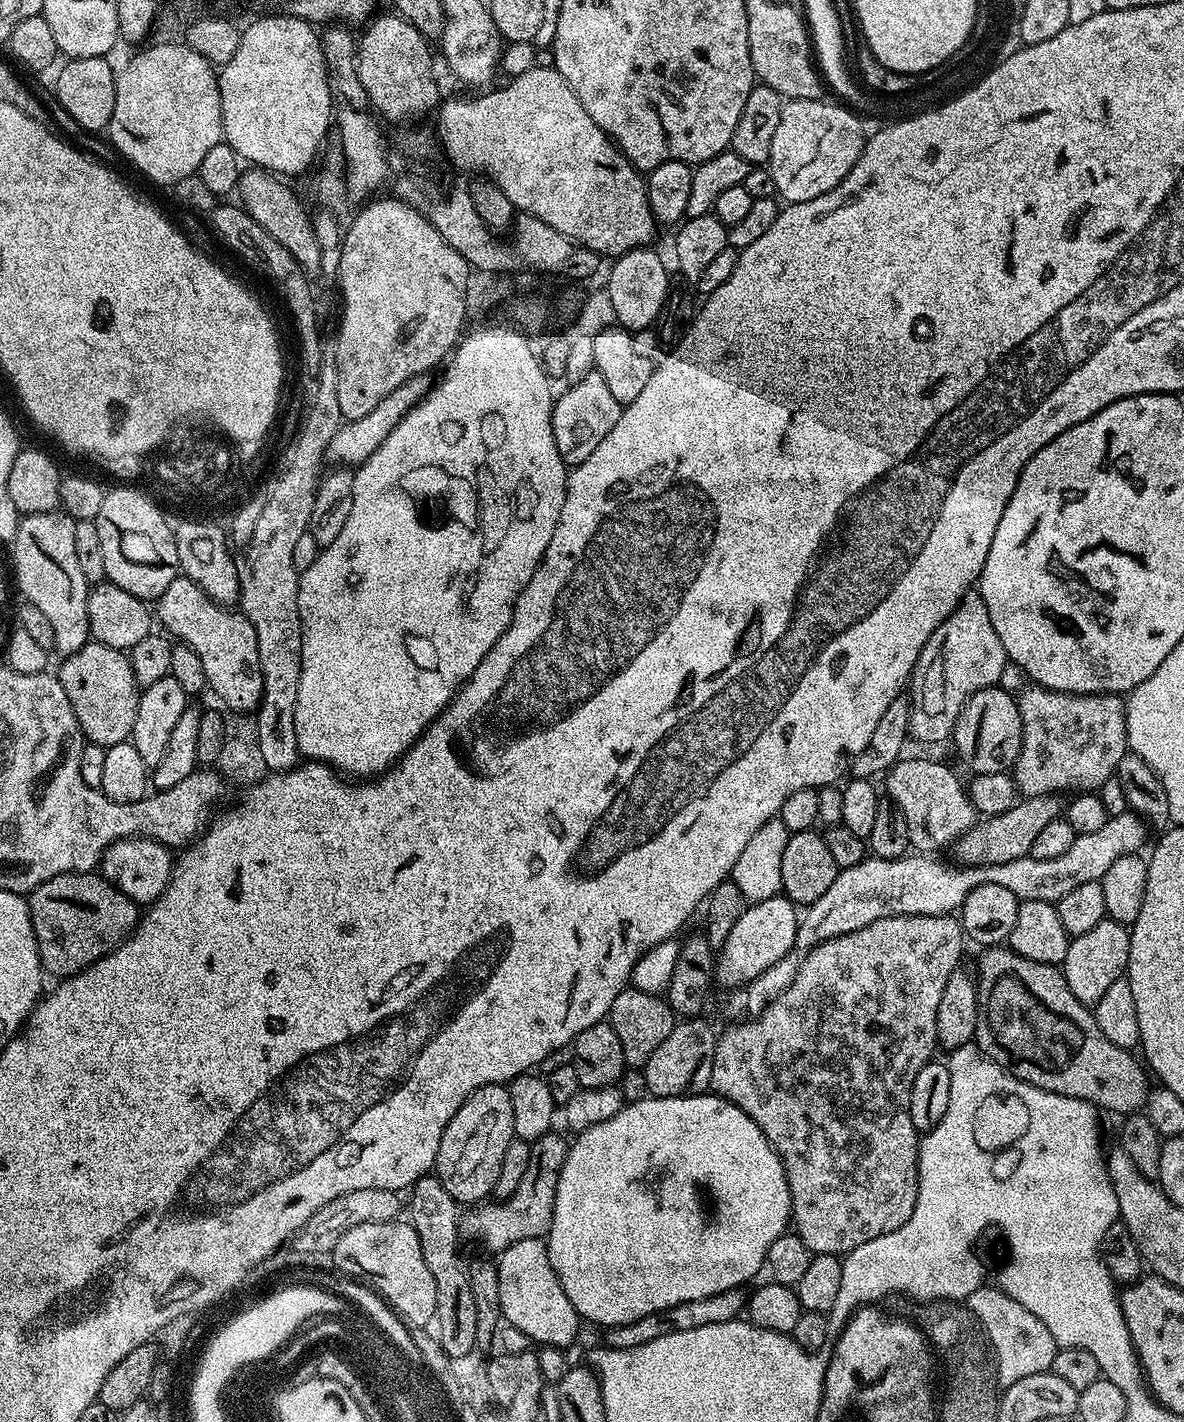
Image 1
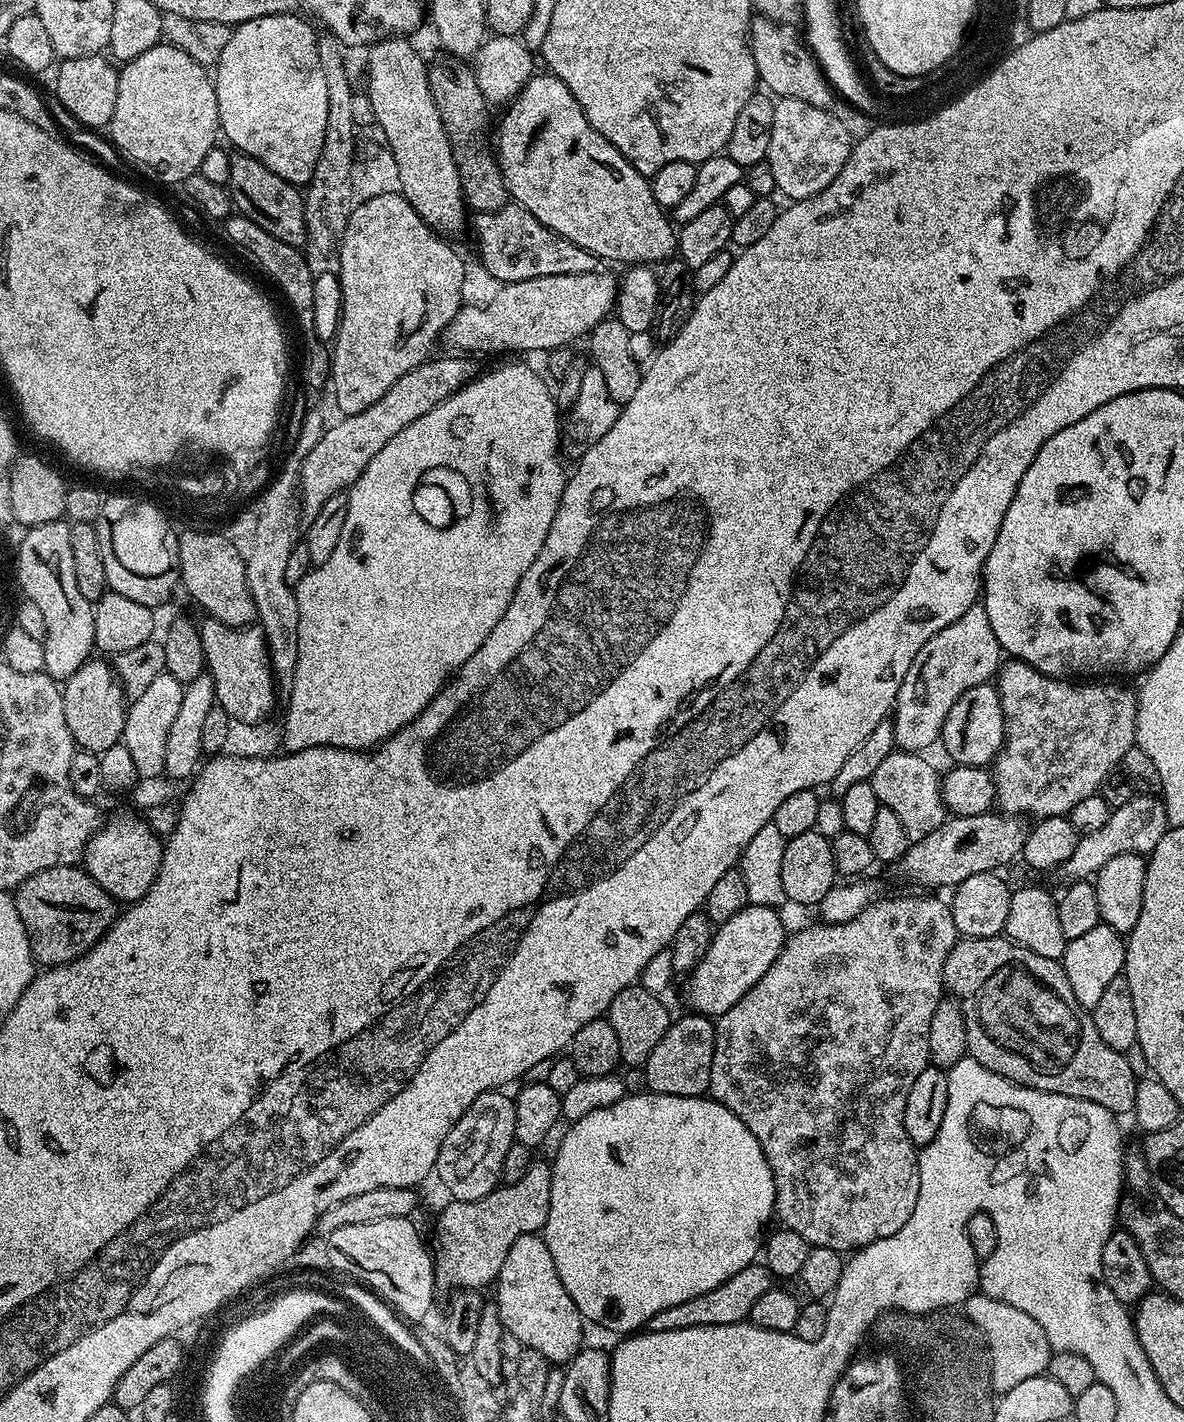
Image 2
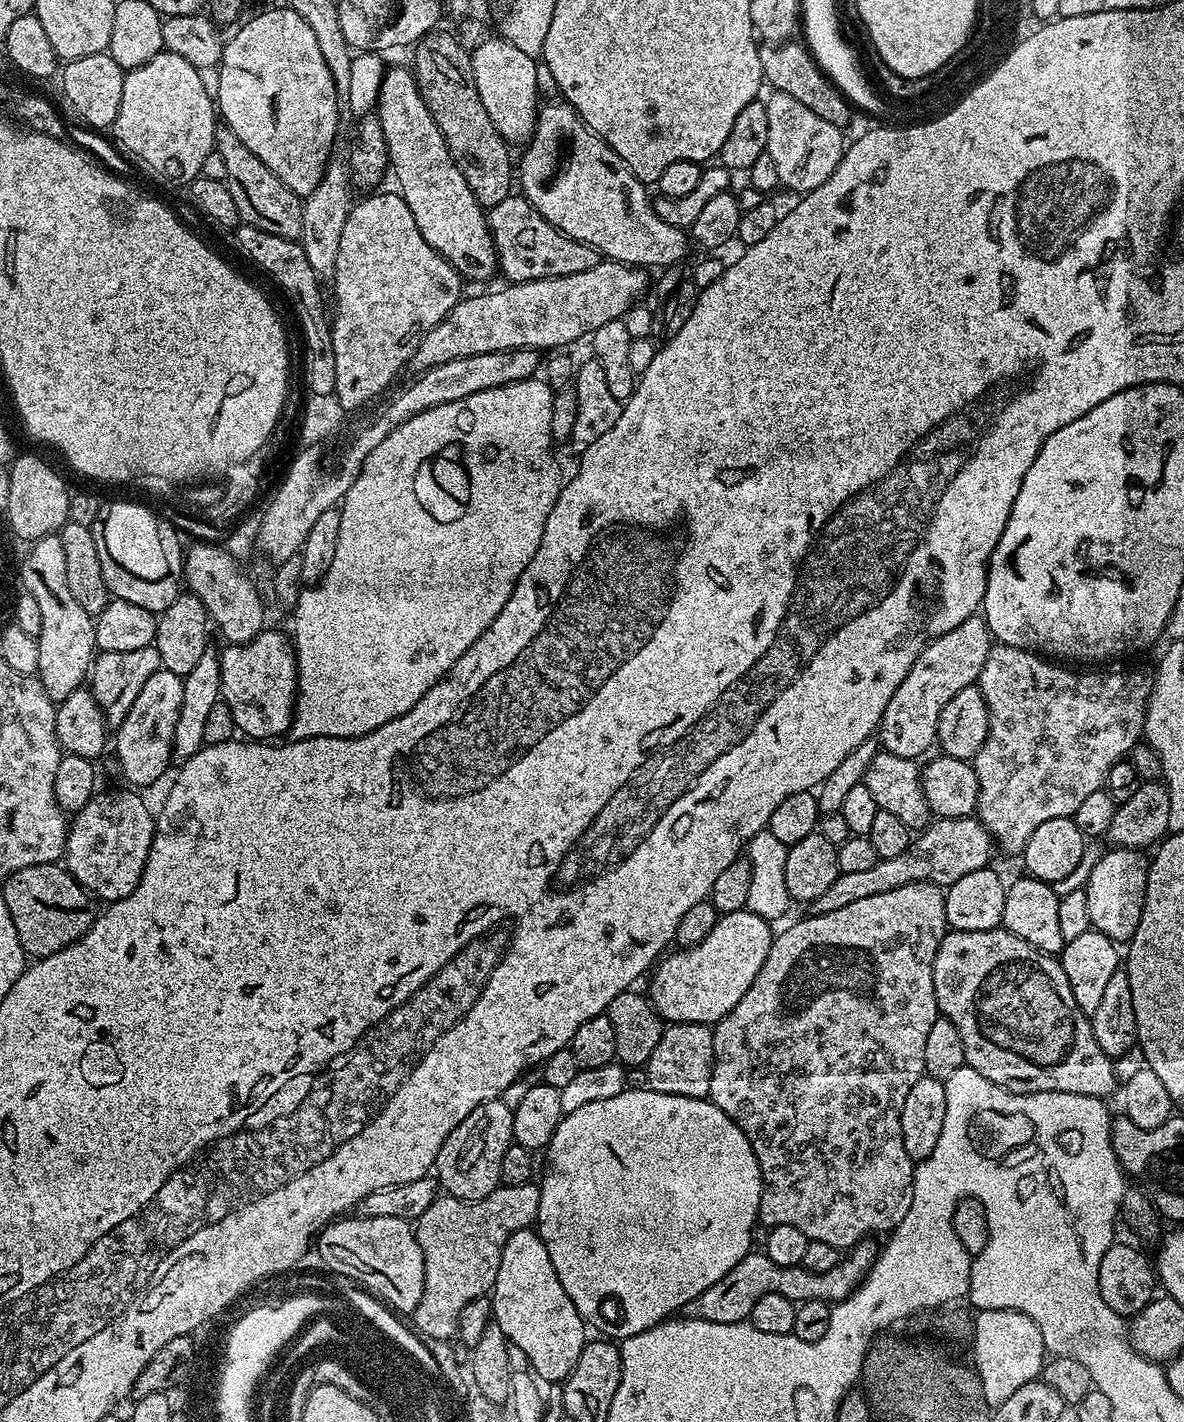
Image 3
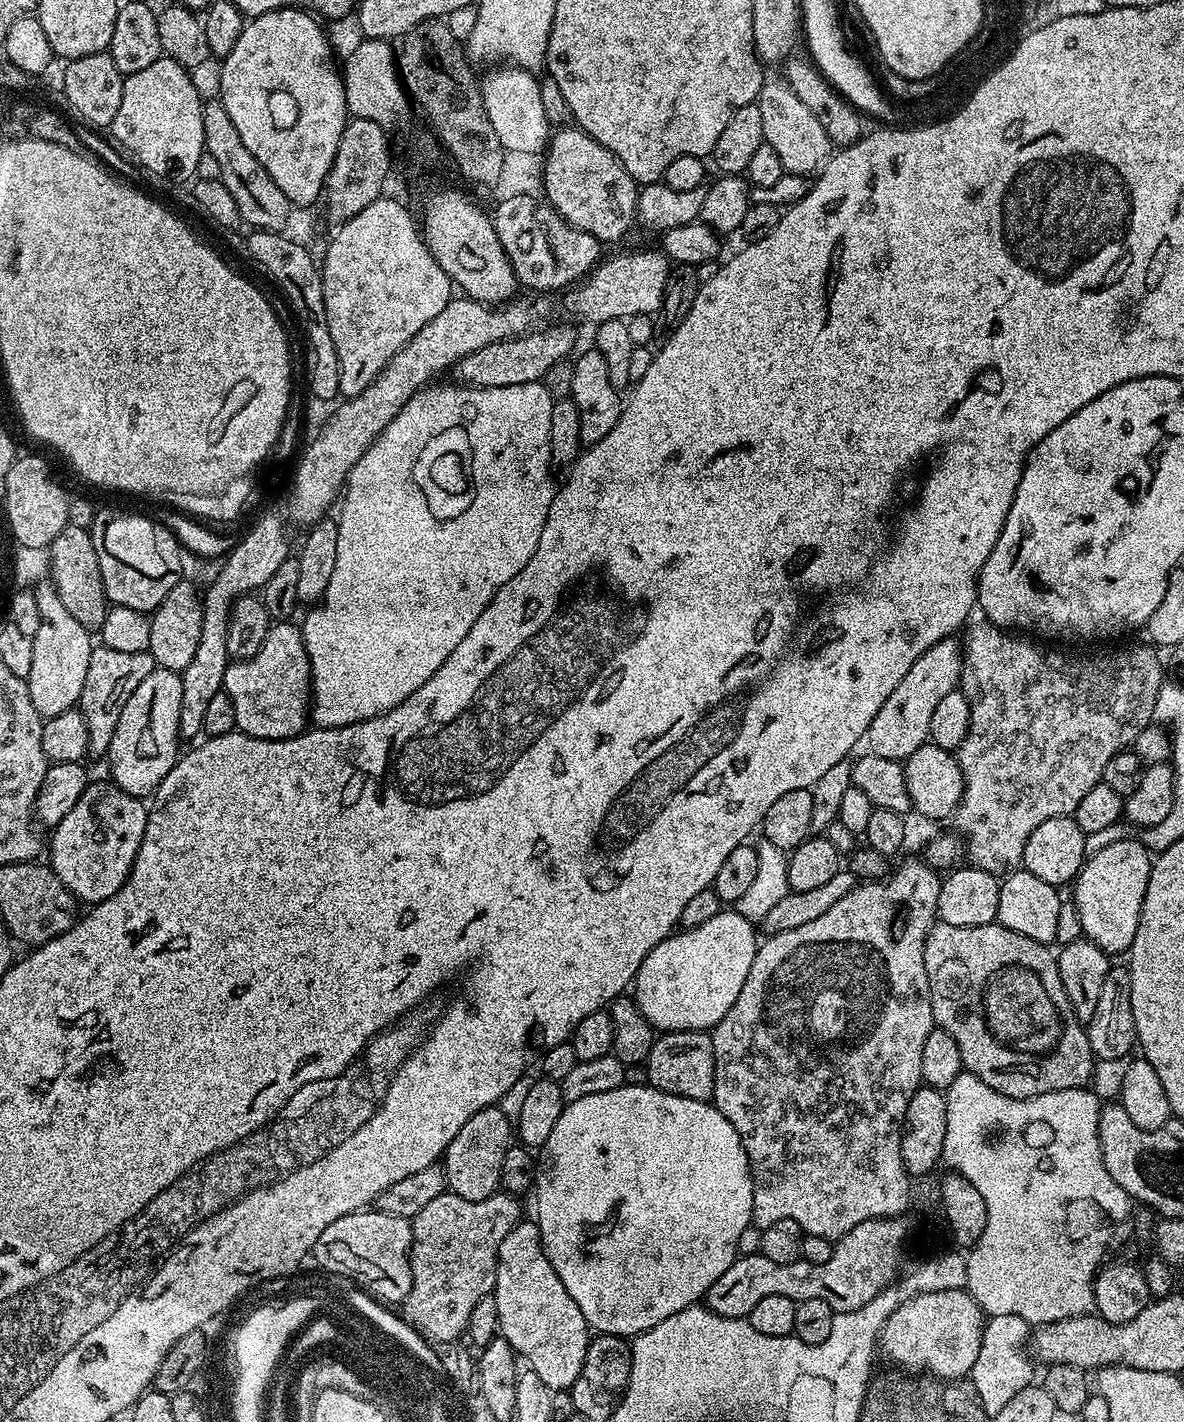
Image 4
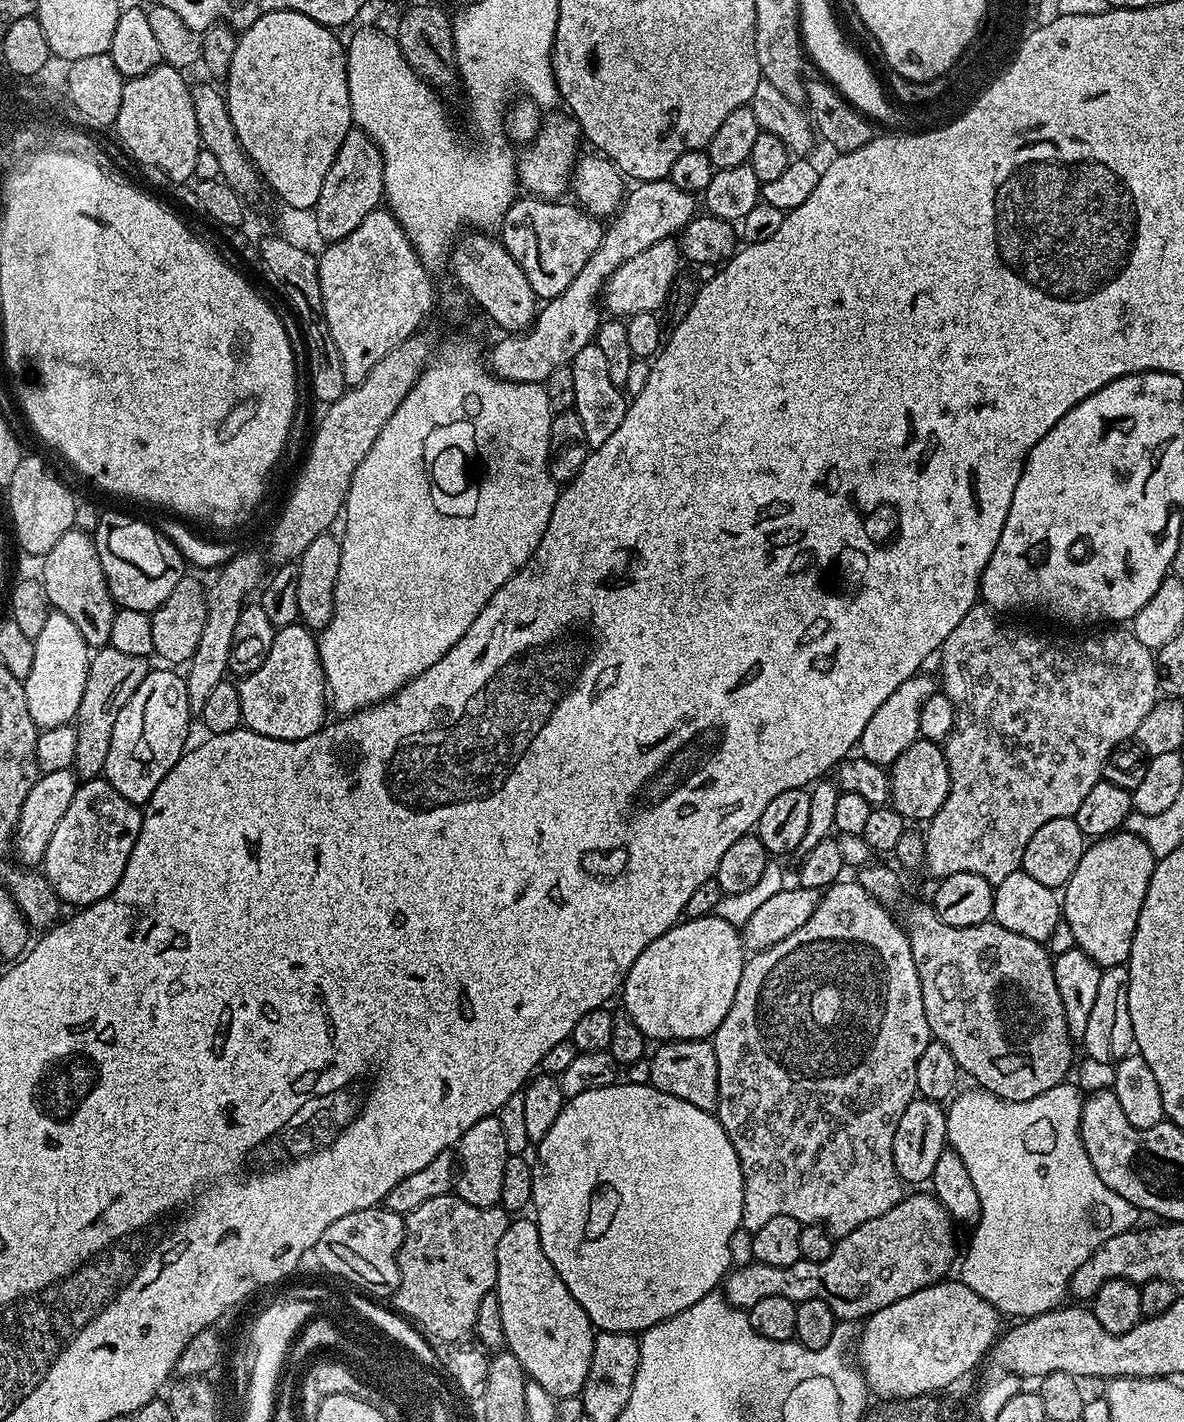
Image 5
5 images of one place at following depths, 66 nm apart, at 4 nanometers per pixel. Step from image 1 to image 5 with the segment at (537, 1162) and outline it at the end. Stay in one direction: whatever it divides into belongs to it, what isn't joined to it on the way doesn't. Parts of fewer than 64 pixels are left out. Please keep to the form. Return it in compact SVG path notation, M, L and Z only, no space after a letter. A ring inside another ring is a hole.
M455 1194L430 1198L430 1202L422 1202L418 1210L404 1216L404 1241L398 1254L400 1284L394 1296L398 1300L398 1310L405 1308L410 1312L411 1323L425 1340L452 1346L472 1332L482 1298L495 1289L496 1251L509 1223L509 1213L503 1207L470 1206L470 1202Z

